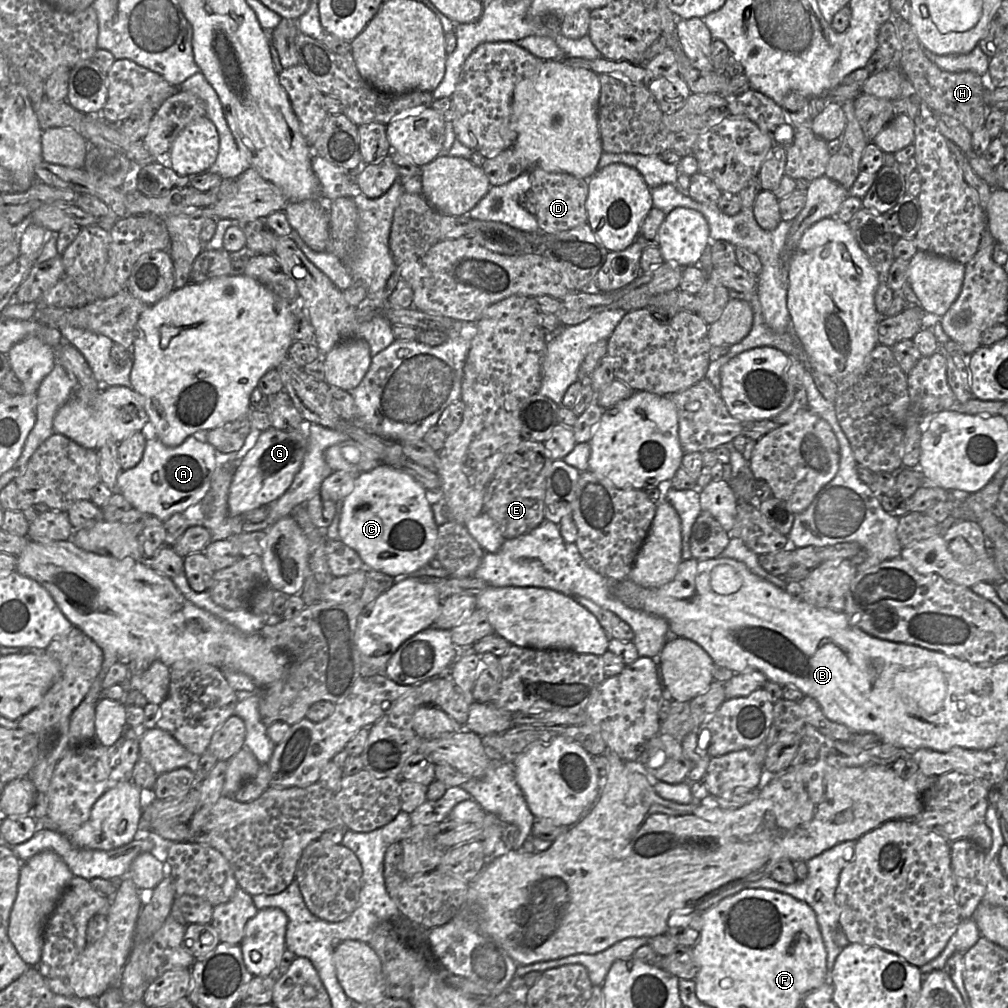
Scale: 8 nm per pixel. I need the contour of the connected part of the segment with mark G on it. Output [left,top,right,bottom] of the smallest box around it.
[228,422,309,516]

